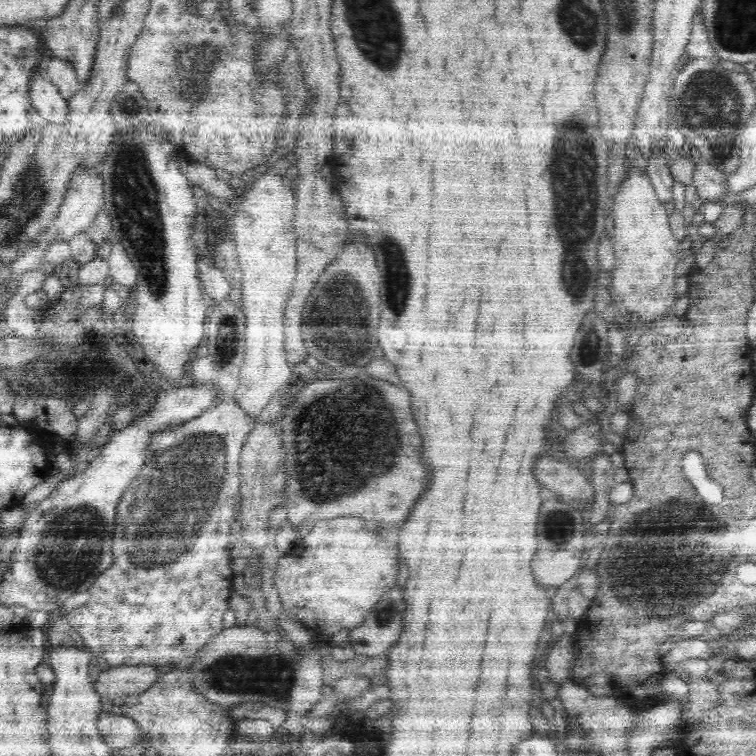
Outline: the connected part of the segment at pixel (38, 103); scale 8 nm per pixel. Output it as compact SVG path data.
M37 69L29 83L31 106L49 124L66 124L68 102L58 88L46 77L46 72Z

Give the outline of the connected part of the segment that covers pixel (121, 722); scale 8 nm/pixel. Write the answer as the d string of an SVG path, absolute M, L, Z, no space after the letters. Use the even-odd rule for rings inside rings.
M102 712L97 720L97 728L105 737L106 744L114 750L134 746L138 743L144 745L148 742L148 736L143 734L136 721L123 714Z

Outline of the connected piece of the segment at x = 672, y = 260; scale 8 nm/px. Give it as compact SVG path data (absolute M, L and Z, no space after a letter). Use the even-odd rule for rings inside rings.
M628 166L627 177L618 189L618 196L614 198L614 252L615 266L611 271L610 289L618 304L625 312L630 312L636 319L641 321L655 321L664 316L673 314L671 307L680 296L674 288L676 280L676 266L678 264L676 254L678 252L678 241L673 235L669 215L666 208L658 199L652 181L647 172L642 172L638 167Z

